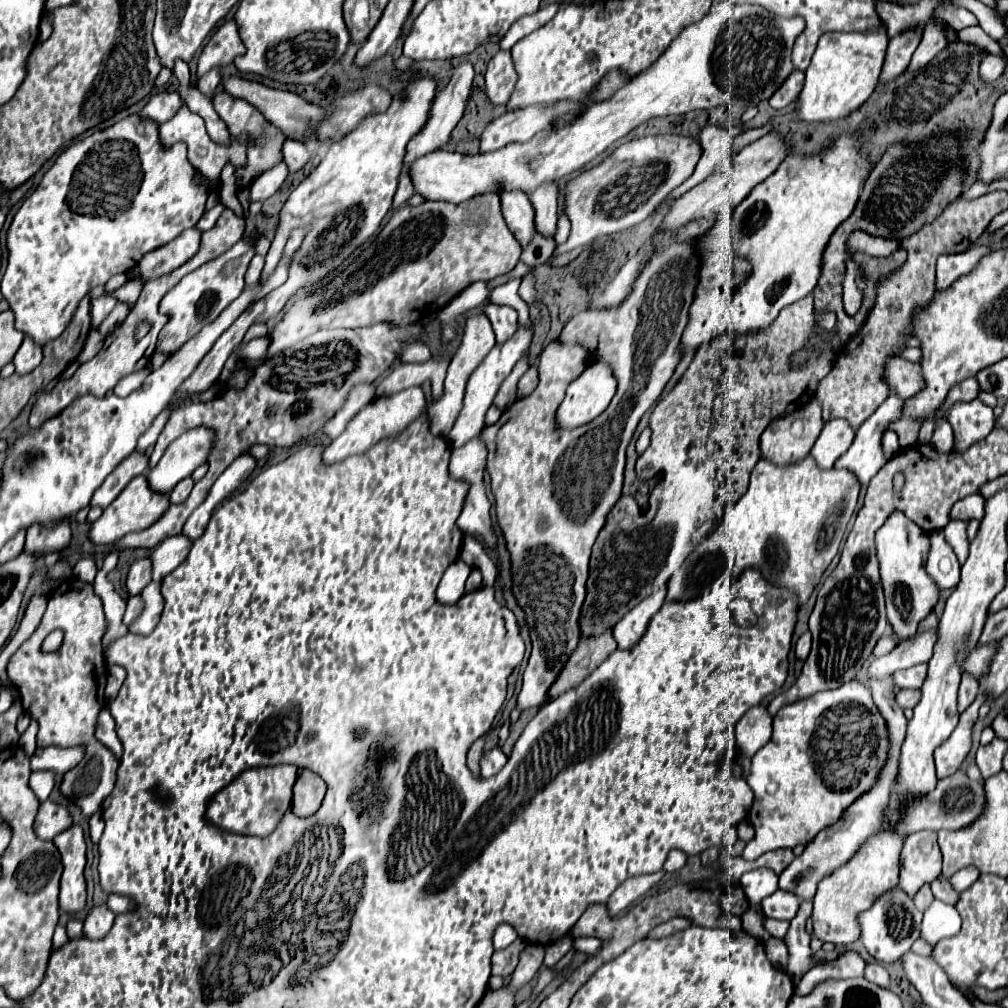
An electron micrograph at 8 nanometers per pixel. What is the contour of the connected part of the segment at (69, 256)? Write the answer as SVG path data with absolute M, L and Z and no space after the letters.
M131 114L131 116L115 122L113 126L109 126L105 130L97 130L97 132L85 136L85 138L75 138L57 156L55 164L43 174L39 186L21 202L21 206L19 206L19 210L17 210L9 230L7 230L9 258L7 258L7 270L5 270L3 280L1 280L1 292L3 292L5 300L9 302L13 314L15 314L15 328L21 330L23 334L31 336L35 340L35 344L39 344L39 346L59 338L65 332L67 324L71 322L71 316L75 314L75 306L79 306L79 300L83 300L95 286L105 284L113 274L129 272L143 258L145 252L151 252L151 250L171 242L185 228L195 226L197 220L201 218L203 210L205 210L207 190L193 184L193 174L195 174L195 168L187 160L187 146L185 144L173 144L171 148L163 148L163 144L159 144L159 124L155 124L153 120L143 120L139 114Z

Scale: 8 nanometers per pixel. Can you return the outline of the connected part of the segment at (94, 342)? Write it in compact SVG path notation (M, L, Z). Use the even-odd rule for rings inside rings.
M91 330L89 332L89 338L87 338L87 342L85 342L85 346L83 346L83 350L81 350L81 354L79 354L79 362L87 362L89 358L93 358L99 350L103 348L103 336L101 334L97 334L97 330Z

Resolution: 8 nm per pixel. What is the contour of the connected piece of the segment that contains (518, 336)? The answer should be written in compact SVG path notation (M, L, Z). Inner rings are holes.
M519 326L519 330L515 332L513 338L509 338L505 344L497 344L497 346L485 356L485 360L475 368L475 372L471 374L471 378L469 378L469 382L467 382L467 392L465 392L463 410L461 410L457 422L455 422L455 428L449 432L449 440L451 440L451 444L453 444L455 448L467 444L467 440L475 438L475 436L481 432L481 428L483 428L483 424L485 424L485 412L487 412L487 408L493 404L493 398L497 396L497 390L499 390L501 382L509 376L509 372L513 370L513 366L517 364L517 360L519 360L523 354L527 354L527 350L529 350L529 346L531 346L531 338L533 338L533 330L531 330L531 328L525 330L525 328Z

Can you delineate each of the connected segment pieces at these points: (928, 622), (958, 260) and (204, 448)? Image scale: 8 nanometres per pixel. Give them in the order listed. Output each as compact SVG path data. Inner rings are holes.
M933 610L931 614L927 614L927 618L923 618L923 620L919 622L919 628L917 628L915 636L919 636L919 632L925 632L925 630L935 630L937 626L939 626L939 618L937 618L937 614L935 614L935 610Z
M971 246L965 252L939 256L939 260L937 260L937 288L939 290L949 288L955 280L969 274L979 264L979 258L983 258L985 254L991 254L989 246Z
M203 426L191 428L183 436L173 440L159 464L147 474L151 488L157 488L159 492L171 492L179 480L191 476L197 466L207 462L213 442L215 432Z

